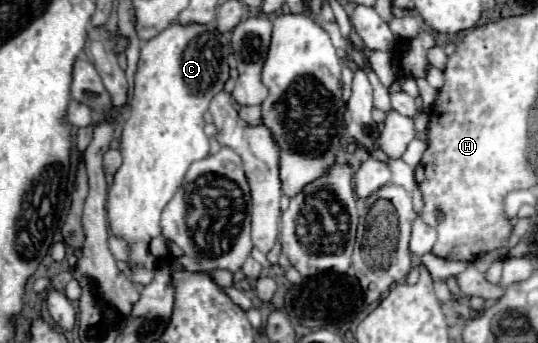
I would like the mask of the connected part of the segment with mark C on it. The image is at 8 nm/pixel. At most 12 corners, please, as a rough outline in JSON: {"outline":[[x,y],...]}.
{"outline":[[228,34],[150,38],[122,130],[108,224],[134,268],[228,80]]}

